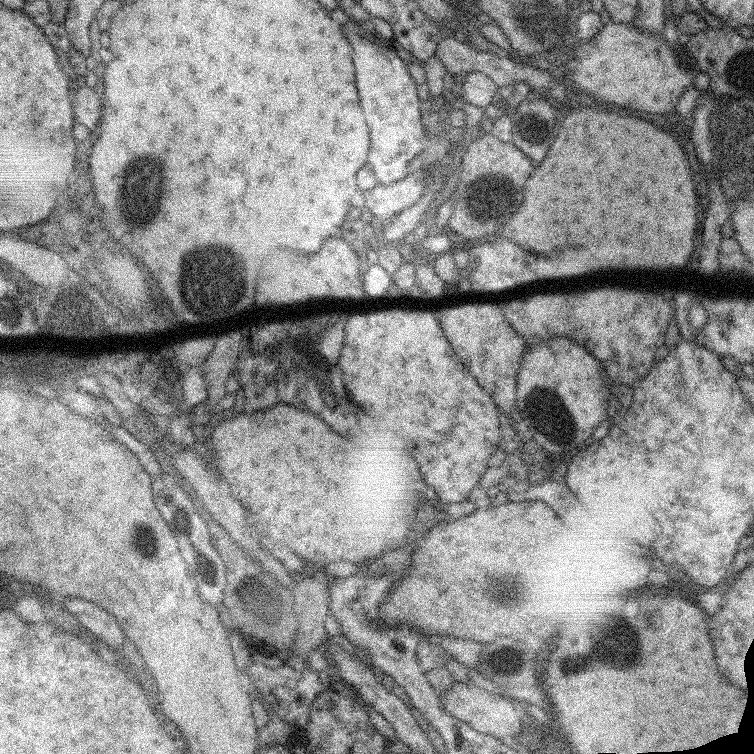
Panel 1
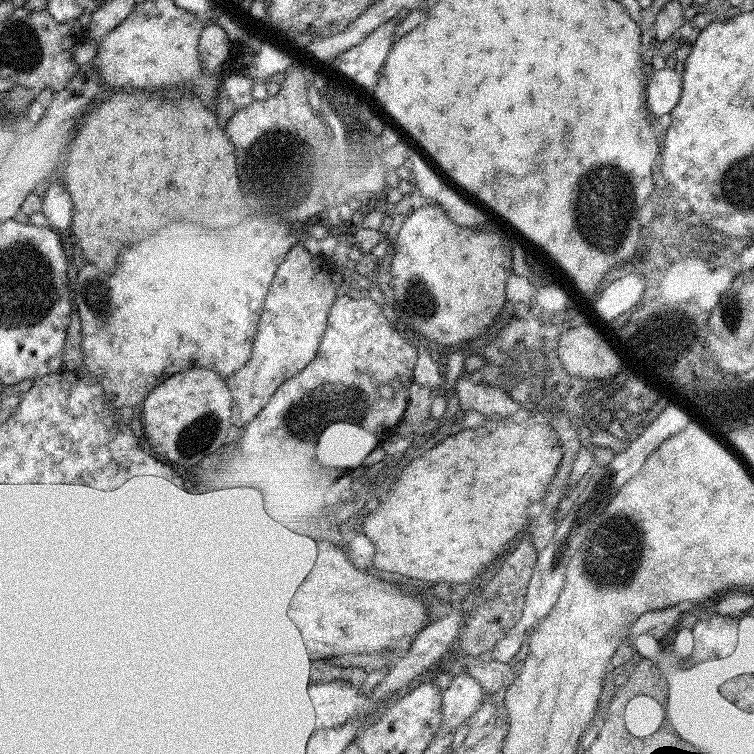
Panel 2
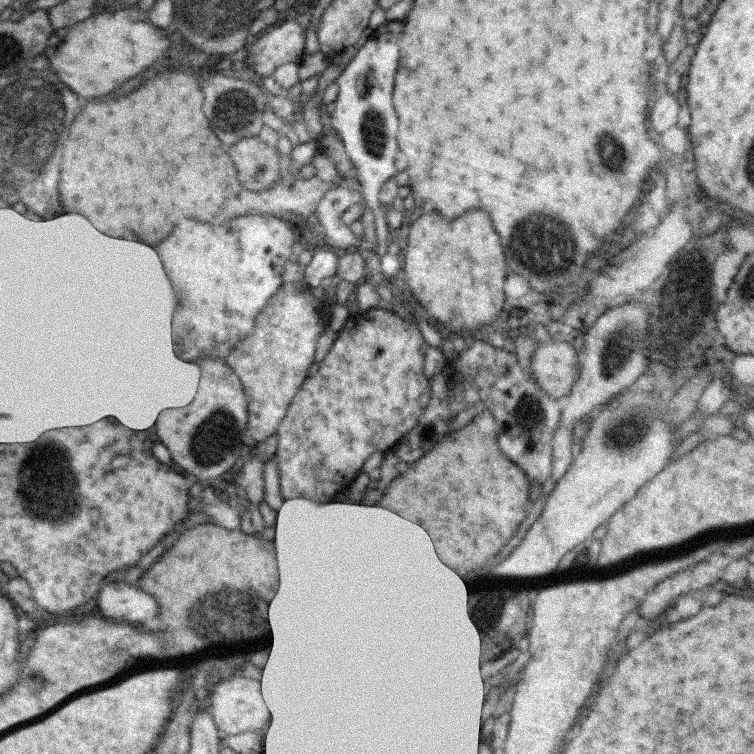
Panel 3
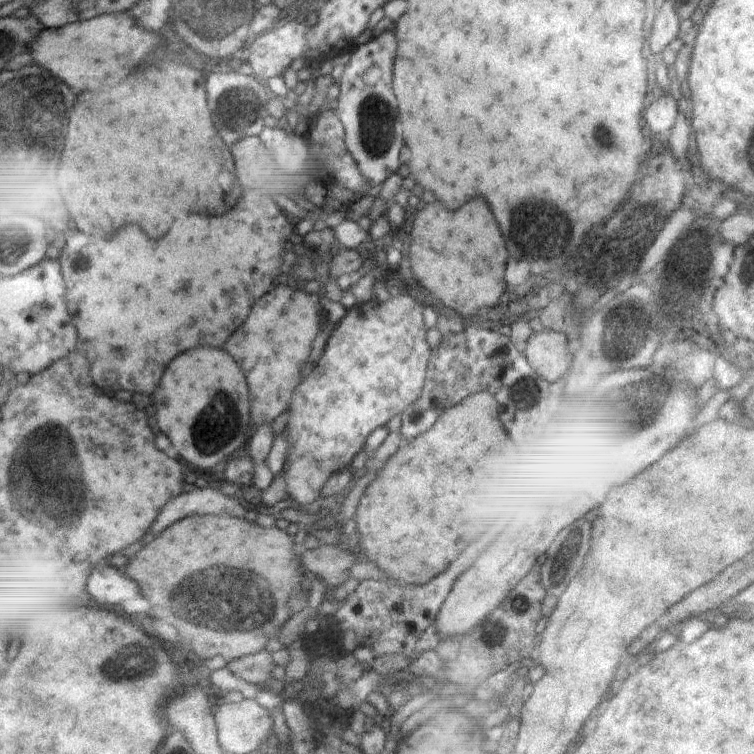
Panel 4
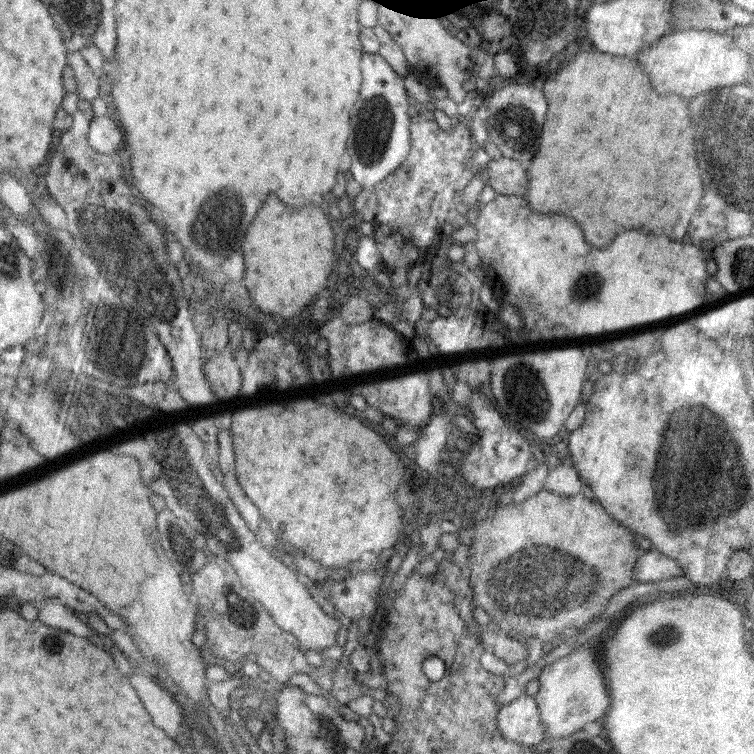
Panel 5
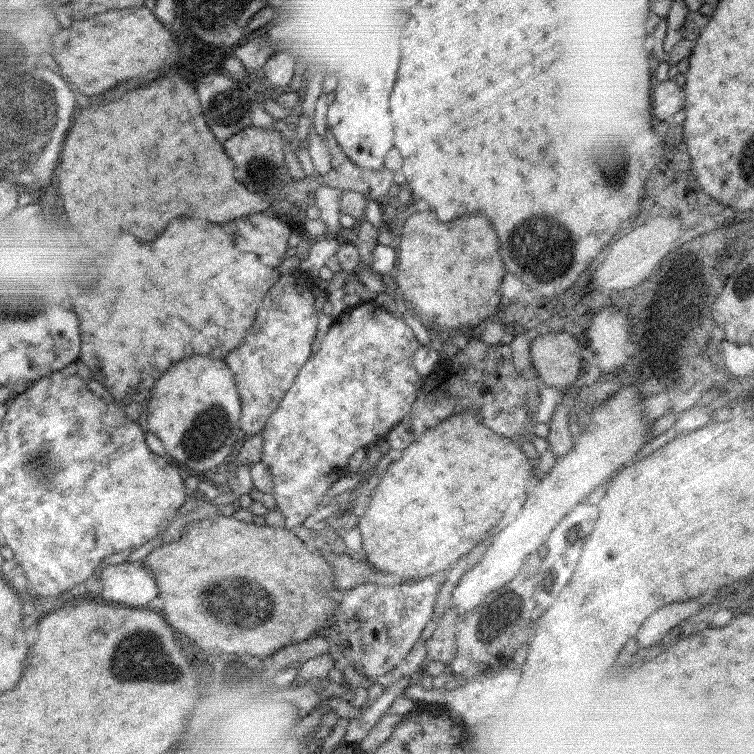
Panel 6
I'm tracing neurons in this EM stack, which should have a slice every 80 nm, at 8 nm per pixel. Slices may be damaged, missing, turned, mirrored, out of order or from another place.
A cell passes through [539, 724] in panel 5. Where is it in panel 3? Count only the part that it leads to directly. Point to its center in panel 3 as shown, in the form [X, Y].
[238, 705]

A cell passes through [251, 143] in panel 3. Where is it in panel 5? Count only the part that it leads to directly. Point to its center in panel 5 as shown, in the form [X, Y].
[506, 177]

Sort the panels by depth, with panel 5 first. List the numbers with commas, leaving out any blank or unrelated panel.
5, 4, 3, 6, 1, 2

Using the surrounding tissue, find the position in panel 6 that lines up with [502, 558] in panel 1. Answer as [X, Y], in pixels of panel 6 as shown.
[250, 574]

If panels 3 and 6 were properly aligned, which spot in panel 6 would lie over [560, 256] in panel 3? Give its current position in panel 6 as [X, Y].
[558, 250]

